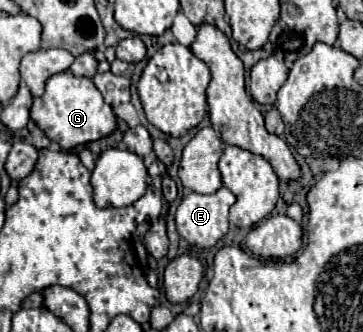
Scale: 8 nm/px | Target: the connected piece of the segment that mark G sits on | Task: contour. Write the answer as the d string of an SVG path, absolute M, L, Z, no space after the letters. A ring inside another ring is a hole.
M70 71L58 73L48 79L46 93L42 97L36 97L32 103L30 119L50 141L56 141L66 151L88 145L116 131L116 117L110 107L104 107L104 99L92 79L74 77Z

